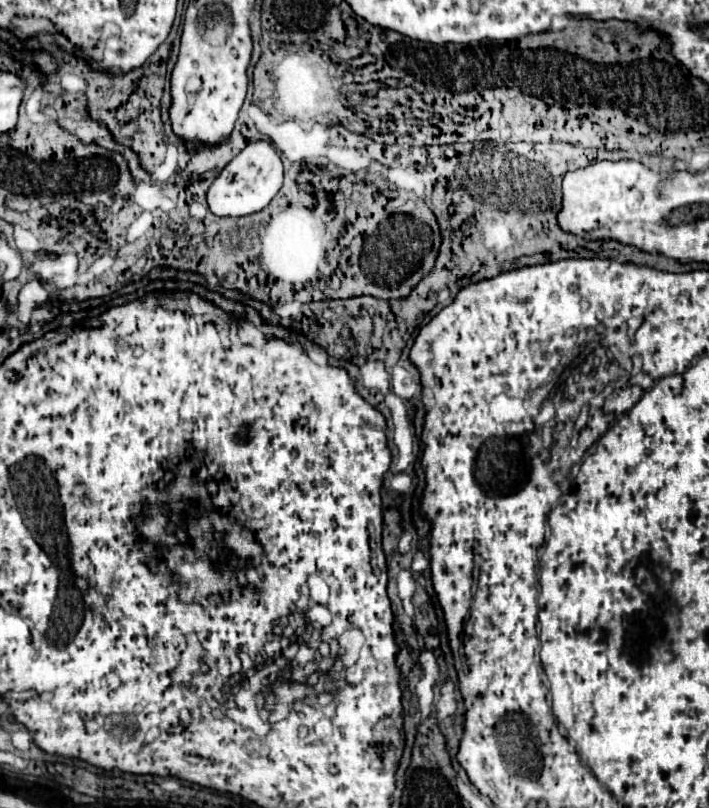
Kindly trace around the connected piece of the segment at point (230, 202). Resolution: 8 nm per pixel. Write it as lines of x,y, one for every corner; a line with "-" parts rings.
268,141
250,143
238,157
234,157
208,189
208,205
214,215
242,217
262,211
280,191
284,179
282,159

